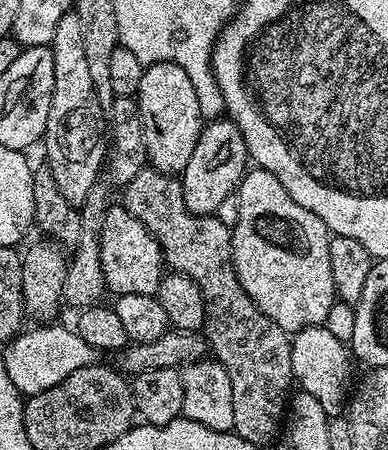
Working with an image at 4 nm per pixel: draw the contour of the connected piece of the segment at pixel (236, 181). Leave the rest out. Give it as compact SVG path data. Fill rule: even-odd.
M219 118L209 121L196 142L196 150L192 150L192 158L188 158L188 166L184 166L180 173L184 206L188 206L188 210L197 216L215 215L218 207L235 195L247 168L244 134L240 134L233 119Z

